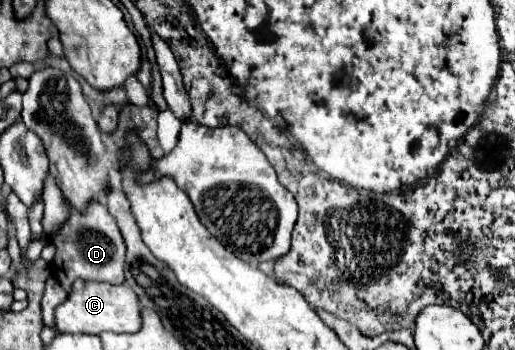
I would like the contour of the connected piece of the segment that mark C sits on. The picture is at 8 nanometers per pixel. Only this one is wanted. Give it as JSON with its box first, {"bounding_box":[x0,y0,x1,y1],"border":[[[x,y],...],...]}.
{"bounding_box":[55,280,143,334],"border":[[[77,280],[73,284],[73,294],[55,310],[55,324],[59,332],[69,334],[101,334],[105,330],[109,332],[139,332],[143,326],[143,320],[139,320],[139,298],[131,288],[111,286],[105,282],[85,282]]]}

